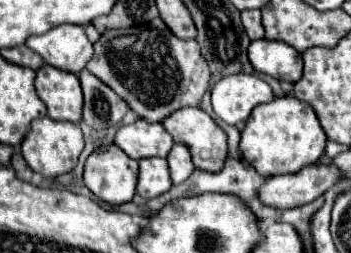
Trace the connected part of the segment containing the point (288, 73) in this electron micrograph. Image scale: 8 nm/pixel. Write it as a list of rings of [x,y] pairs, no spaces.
[[[257,39],[249,45],[249,61],[255,71],[279,81],[299,81],[303,75],[301,53],[281,41]]]

